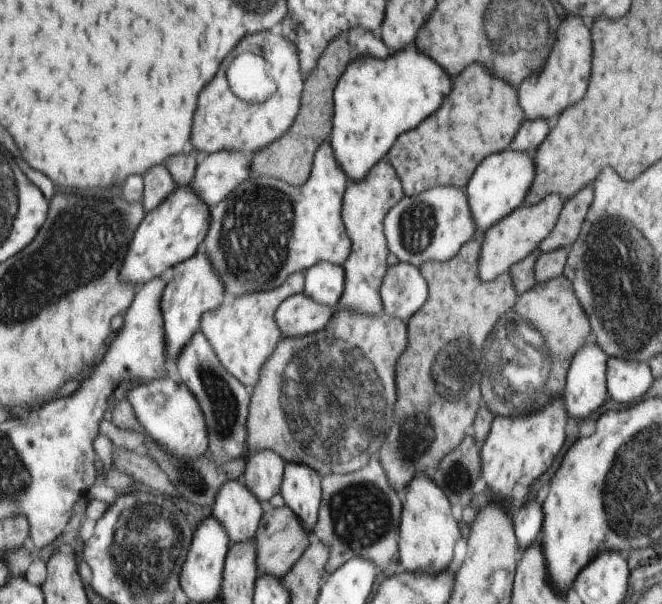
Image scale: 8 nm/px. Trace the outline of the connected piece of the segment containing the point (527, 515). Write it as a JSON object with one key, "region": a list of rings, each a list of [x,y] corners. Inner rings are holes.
{"region":[[[536,500],[527,502],[512,516],[514,520],[514,534],[518,538],[519,551],[522,552],[537,540],[541,528],[541,510]]]}

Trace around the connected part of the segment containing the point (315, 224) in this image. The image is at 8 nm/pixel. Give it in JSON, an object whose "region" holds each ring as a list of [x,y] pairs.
{"region":[[[326,141],[318,147],[311,174],[301,186],[271,176],[251,175],[211,207],[210,234],[199,252],[207,252],[211,258],[211,264],[226,285],[225,296],[277,288],[290,275],[318,262],[331,262],[335,266],[346,262],[352,245],[339,218],[345,175],[334,149]]]}

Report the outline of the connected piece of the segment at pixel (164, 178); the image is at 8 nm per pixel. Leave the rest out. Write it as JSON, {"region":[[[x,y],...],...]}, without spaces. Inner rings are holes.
{"region":[[[166,163],[151,168],[149,172],[146,172],[144,178],[145,192],[143,204],[145,204],[147,213],[149,213],[175,192],[177,182],[173,180]]]}

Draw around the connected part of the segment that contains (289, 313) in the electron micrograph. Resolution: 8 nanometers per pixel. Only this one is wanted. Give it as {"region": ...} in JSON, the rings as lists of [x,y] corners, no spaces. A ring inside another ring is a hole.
{"region":[[[303,292],[287,298],[275,315],[282,336],[297,336],[301,339],[324,330],[331,318],[333,312],[329,306],[311,299]]]}

